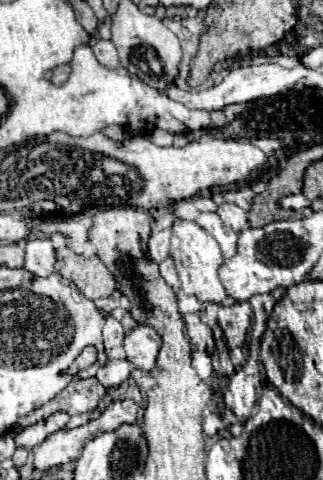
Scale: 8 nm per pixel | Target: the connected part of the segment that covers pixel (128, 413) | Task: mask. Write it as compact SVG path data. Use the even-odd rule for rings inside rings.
M132 400L112 402L104 410L104 430L116 430L120 424L134 424L138 420L138 406Z

